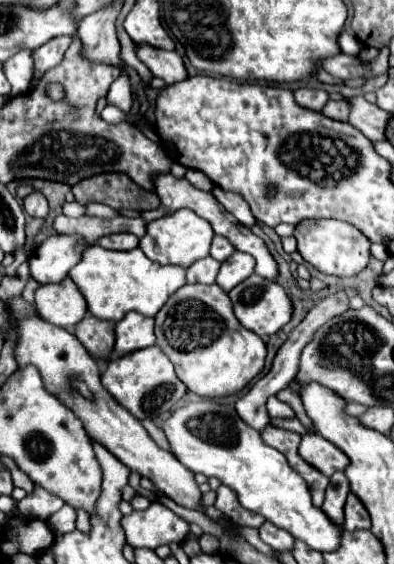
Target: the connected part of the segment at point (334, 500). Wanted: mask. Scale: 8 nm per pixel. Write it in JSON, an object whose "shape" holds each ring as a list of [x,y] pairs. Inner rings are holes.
{"shape":[[[337,471],[329,481],[327,495],[323,501],[323,511],[329,515],[333,523],[339,523],[339,525],[343,523],[343,507],[345,507],[347,493],[349,493],[349,481],[341,471]]]}

